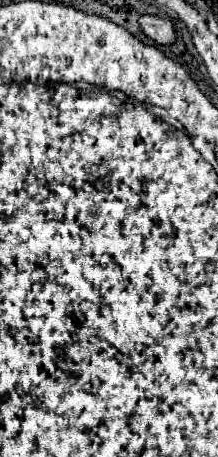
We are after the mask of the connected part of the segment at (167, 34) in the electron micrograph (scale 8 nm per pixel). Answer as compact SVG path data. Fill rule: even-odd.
M141 16L139 20L141 30L147 38L151 38L157 44L173 44L175 42L175 28L169 20L159 16Z

